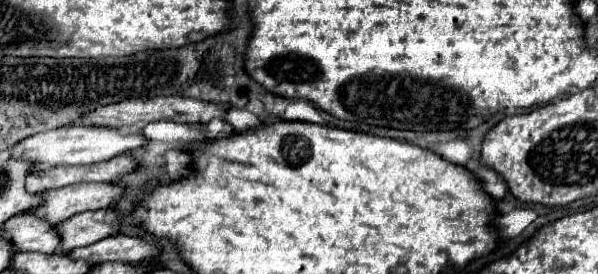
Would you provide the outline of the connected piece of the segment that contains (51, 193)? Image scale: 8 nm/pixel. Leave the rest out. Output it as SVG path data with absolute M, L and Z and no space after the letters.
M71 184L43 190L41 204L35 206L35 210L29 210L29 214L35 214L49 224L57 224L85 210L109 208L119 194L121 188L113 184Z

